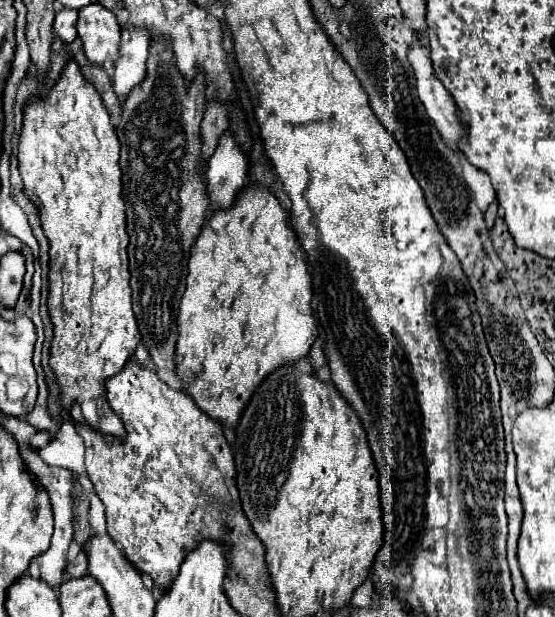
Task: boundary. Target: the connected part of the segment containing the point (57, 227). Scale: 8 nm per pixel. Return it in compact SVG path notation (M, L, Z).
M69 62L45 100L29 102L23 110L23 128L19 136L19 172L23 176L23 192L37 206L41 228L49 240L49 298L47 310L53 324L53 342L49 368L59 386L59 406L69 414L71 400L81 406L85 422L115 438L125 434L123 424L109 408L105 398L105 380L119 374L141 342L137 322L131 310L129 260L125 232L125 202L121 196L119 140L111 128L109 114L101 96L89 84L79 66Z

